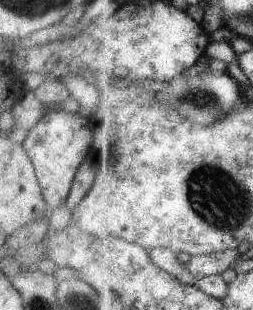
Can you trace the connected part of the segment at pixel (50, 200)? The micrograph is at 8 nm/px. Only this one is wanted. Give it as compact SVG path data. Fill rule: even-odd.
M46 108L42 119L28 130L22 141L22 149L28 155L34 169L42 199L50 209L65 204L74 174L84 158L91 155L92 131L90 120L79 113L68 113L61 109Z

